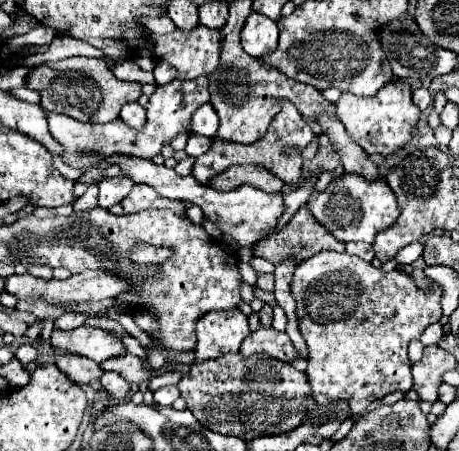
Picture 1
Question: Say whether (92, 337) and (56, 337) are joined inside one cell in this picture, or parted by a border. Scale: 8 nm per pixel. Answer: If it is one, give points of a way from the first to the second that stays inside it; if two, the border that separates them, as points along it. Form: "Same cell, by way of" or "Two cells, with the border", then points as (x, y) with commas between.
Same cell, by way of (83, 347)

